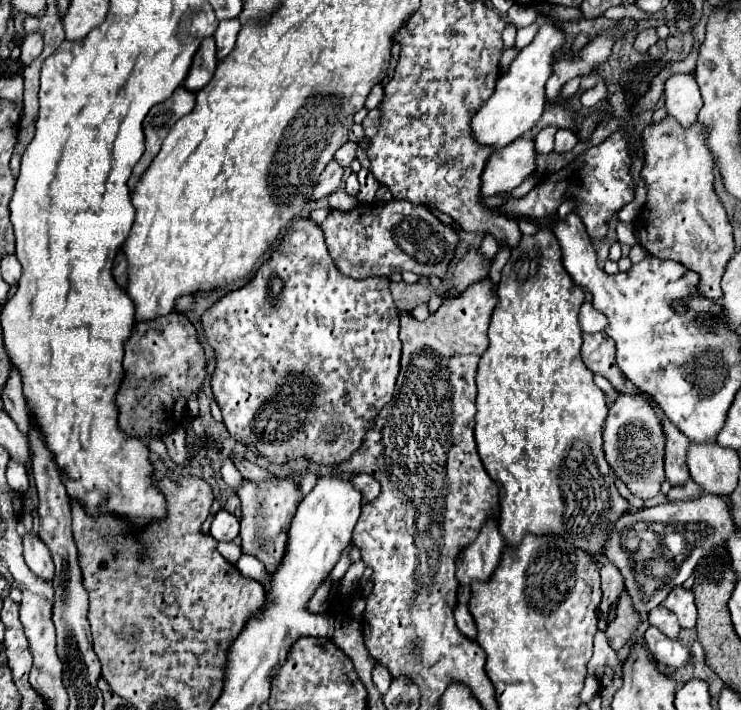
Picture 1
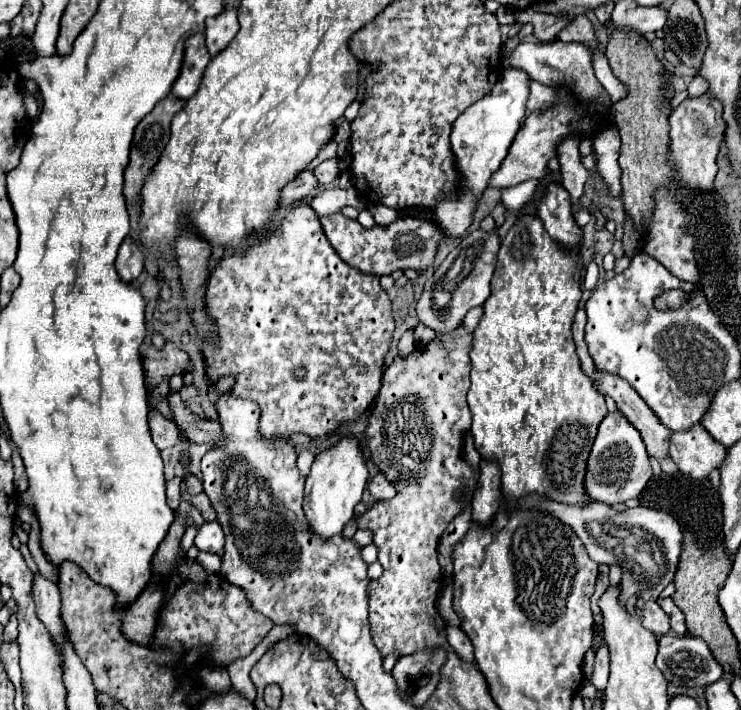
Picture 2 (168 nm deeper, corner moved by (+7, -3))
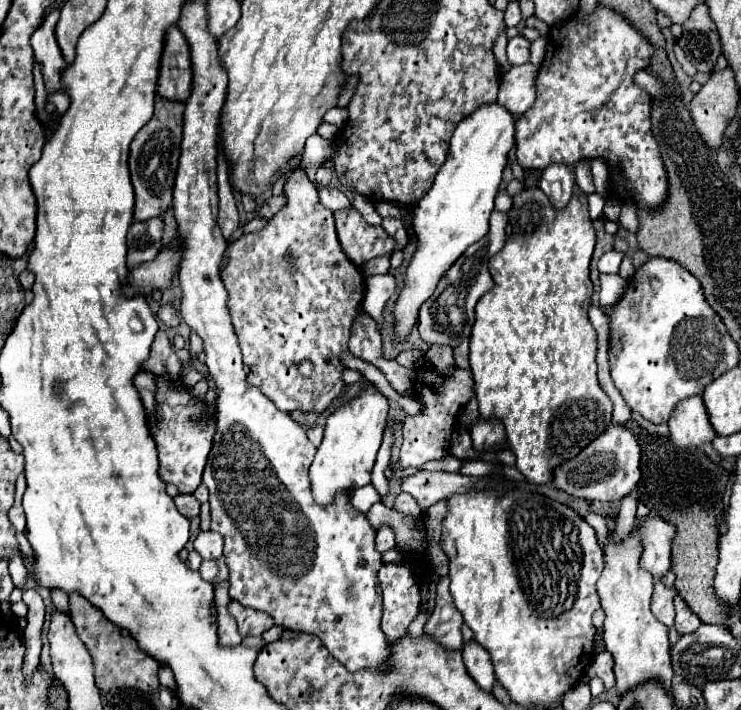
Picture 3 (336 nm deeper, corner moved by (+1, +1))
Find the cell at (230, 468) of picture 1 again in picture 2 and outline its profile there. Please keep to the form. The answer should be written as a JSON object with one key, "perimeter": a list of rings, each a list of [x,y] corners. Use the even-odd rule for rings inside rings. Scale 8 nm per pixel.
{"perimeter":[[[157,408],[149,410],[149,430],[151,430],[153,442],[159,450],[171,448],[171,446],[175,446],[175,442],[185,440],[183,432],[173,424],[173,420],[165,418]]]}

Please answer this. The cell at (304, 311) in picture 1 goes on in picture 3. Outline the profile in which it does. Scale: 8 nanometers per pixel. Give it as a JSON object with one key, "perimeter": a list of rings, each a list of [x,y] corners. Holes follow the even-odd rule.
{"perimeter":[[[297,170],[285,184],[287,206],[277,212],[263,230],[243,234],[227,248],[227,264],[221,272],[225,288],[229,292],[229,310],[237,328],[243,362],[251,368],[249,384],[257,386],[275,406],[283,412],[301,410],[303,414],[321,414],[337,398],[345,394],[341,354],[347,350],[351,328],[363,310],[365,276],[345,256],[333,222],[333,212],[321,206],[317,186]],[[309,358],[315,364],[315,372],[309,380],[301,378],[297,364]]]}

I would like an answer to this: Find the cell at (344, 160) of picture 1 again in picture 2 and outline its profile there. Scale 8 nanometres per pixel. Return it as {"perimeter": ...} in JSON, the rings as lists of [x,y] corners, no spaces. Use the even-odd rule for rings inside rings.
{"perimeter":[[[331,158],[331,160],[325,160],[321,162],[315,170],[313,170],[315,178],[319,184],[331,184],[337,180],[339,176],[339,160],[337,158]]]}

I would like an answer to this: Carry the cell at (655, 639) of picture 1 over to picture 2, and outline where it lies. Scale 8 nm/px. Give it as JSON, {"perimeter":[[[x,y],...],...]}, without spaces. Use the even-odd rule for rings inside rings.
{"perimeter":[[[661,636],[659,638],[659,654],[657,654],[657,668],[663,672],[669,684],[683,686],[683,688],[697,688],[697,686],[709,686],[717,682],[723,676],[723,666],[715,660],[713,652],[705,644],[705,640],[697,636]]]}

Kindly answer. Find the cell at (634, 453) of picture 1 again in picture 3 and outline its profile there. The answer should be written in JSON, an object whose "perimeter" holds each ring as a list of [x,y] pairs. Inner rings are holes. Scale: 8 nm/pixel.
{"perimeter":[[[611,424],[599,438],[595,438],[589,448],[585,448],[577,458],[565,462],[557,468],[553,478],[553,486],[585,500],[601,500],[601,502],[619,502],[629,496],[637,482],[641,480],[641,456],[643,450],[639,446],[639,438],[623,424]]]}

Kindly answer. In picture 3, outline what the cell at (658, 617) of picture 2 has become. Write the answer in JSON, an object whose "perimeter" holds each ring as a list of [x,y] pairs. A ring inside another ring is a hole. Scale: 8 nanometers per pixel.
{"perimeter":[[[655,582],[653,586],[653,600],[651,600],[651,612],[655,614],[655,618],[659,622],[663,622],[667,628],[673,626],[673,618],[675,618],[675,612],[673,612],[673,596],[677,592],[673,588],[667,588],[663,586],[661,582]]]}

